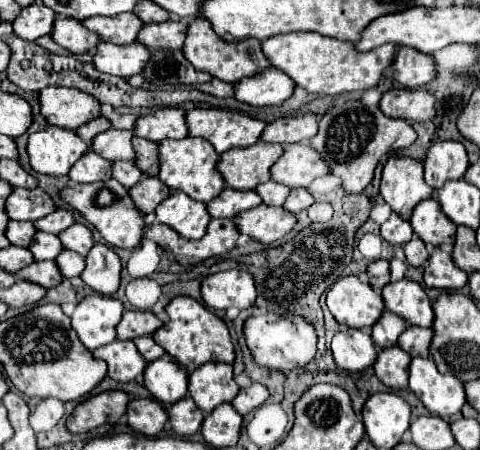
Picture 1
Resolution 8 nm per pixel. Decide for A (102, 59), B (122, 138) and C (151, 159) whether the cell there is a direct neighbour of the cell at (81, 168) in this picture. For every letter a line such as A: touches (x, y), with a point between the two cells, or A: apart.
A: apart
B: touches (100, 155)
C: apart

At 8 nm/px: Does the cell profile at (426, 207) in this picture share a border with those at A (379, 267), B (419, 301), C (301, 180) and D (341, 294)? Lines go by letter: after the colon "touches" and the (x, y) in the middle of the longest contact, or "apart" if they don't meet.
A: apart
B: apart
C: apart
D: apart

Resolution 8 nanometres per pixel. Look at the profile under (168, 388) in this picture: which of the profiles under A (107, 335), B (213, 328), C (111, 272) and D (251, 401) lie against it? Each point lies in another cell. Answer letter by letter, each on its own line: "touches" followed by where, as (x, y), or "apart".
A: apart
B: touches (178, 362)
C: apart
D: apart

